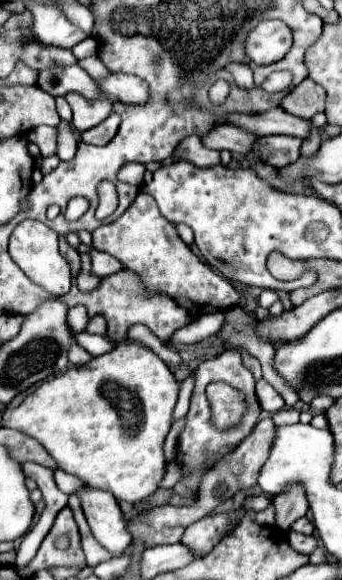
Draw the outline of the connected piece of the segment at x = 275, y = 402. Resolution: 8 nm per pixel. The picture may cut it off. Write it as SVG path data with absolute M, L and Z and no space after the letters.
M260 379L256 383L256 395L258 395L260 407L268 413L276 413L278 409L284 407L284 399L280 397L280 393L276 393L276 389L266 379Z

